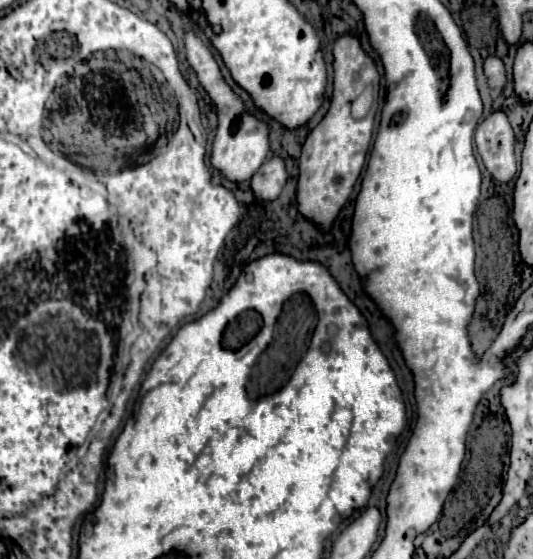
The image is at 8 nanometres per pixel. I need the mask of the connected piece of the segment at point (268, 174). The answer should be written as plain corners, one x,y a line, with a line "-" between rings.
272,157
272,159
264,161
262,167
258,169
258,173
250,179
250,187
260,199
272,201
280,195
286,179
288,179
288,173
286,173
284,159

